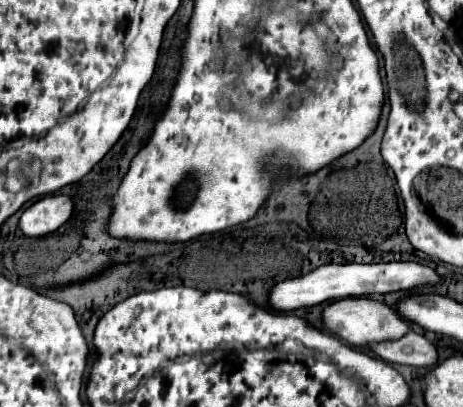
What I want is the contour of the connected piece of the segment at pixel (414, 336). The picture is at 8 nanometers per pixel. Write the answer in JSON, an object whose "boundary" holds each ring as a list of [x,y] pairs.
{"boundary":[[[407,331],[407,335],[383,343],[371,343],[367,349],[387,363],[433,367],[437,363],[437,349],[423,335]]]}

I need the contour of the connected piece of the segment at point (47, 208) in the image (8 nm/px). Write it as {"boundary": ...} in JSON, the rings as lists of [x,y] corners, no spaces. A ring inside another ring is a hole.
{"boundary":[[[63,194],[44,196],[33,201],[19,219],[19,229],[27,237],[43,237],[57,231],[74,214],[76,202],[73,197]]]}

